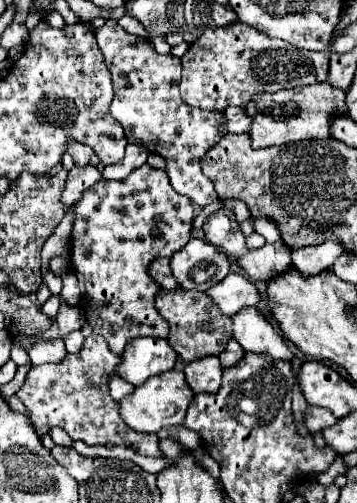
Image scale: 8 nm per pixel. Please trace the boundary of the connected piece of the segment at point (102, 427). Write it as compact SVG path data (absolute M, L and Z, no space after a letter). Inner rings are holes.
M93 333L85 339L79 353L69 353L61 363L31 367L17 397L31 411L31 421L39 435L57 425L63 427L71 439L81 439L87 445L127 445L139 455L161 457L159 437L139 433L125 425L119 415L119 405L109 397L109 375L115 373L119 365L121 357L107 347L101 335Z

